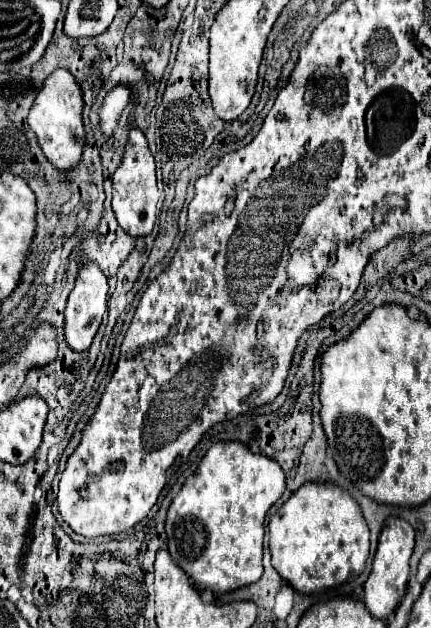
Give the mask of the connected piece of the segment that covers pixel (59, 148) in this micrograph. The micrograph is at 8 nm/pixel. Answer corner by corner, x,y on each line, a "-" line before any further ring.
55,70
45,82
43,88
37,94
37,100
29,114
29,126
37,134
39,146
47,160
57,170
71,170
79,164
83,156
85,146
85,126
83,126
83,92
75,80
75,76
69,70

